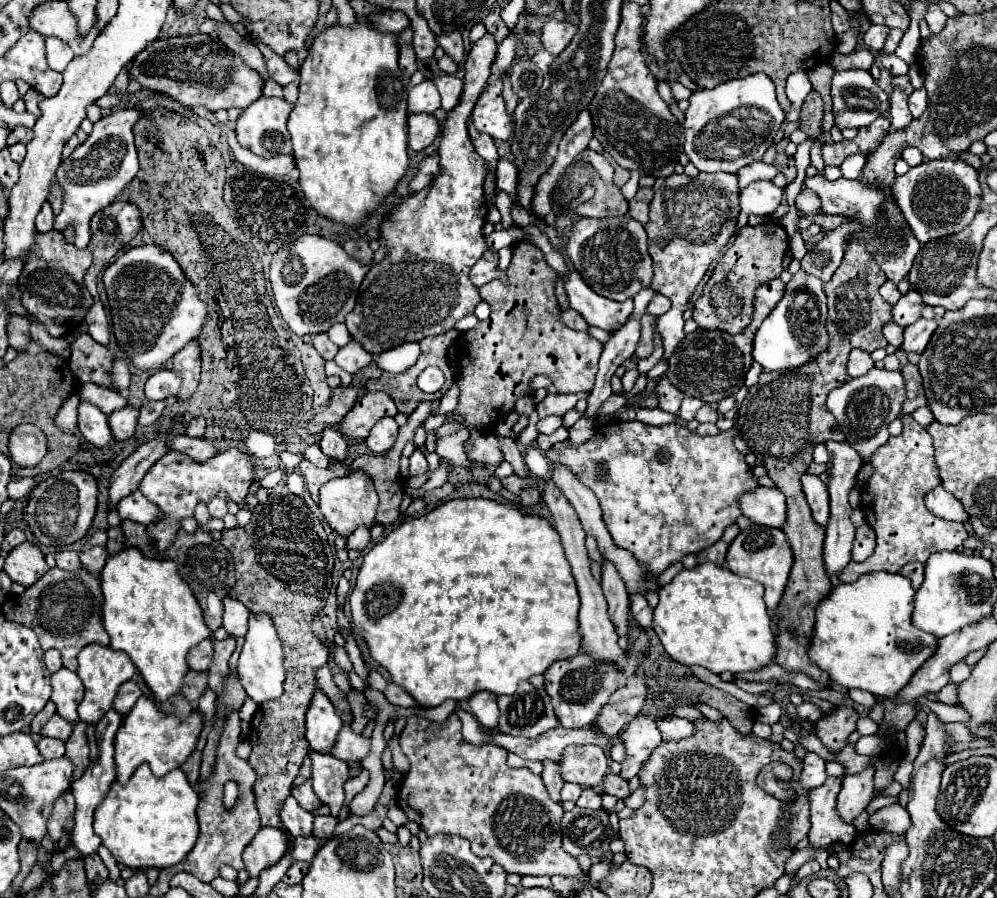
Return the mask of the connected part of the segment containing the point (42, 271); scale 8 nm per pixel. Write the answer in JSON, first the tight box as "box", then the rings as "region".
{"box":[18,230,94,338],"region":[[[50,230],[38,236],[38,244],[34,244],[34,256],[26,260],[18,280],[18,288],[20,302],[26,308],[28,316],[46,326],[50,336],[60,338],[74,332],[84,320],[90,306],[94,304],[94,298],[90,296],[84,284],[84,274],[90,266],[92,266],[90,248],[80,250],[74,244],[68,244],[62,232],[58,230],[54,232]]]}

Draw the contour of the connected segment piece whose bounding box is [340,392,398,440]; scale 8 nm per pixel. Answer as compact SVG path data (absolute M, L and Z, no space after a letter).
M366 392L344 416L340 432L348 438L366 438L372 426L384 416L396 416L394 400L388 392Z

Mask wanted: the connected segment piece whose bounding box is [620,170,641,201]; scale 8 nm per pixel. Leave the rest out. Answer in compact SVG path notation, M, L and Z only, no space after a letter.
M631 170L630 179L620 188L623 196L626 197L628 201L636 195L639 188L640 177L640 172L636 172L636 170Z

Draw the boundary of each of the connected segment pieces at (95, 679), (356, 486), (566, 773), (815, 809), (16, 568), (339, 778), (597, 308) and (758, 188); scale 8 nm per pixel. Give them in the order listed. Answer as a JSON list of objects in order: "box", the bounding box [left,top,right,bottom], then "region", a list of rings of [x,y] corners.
[{"box":[78,644,136,724],"region":[[[90,644],[90,646],[82,648],[82,652],[78,654],[78,664],[80,664],[78,676],[86,688],[84,700],[78,706],[78,718],[86,724],[96,724],[112,708],[118,688],[136,674],[136,668],[126,652],[116,652],[108,646],[100,646],[100,644]]]},{"box":[320,468,378,536],"region":[[[360,468],[352,470],[346,476],[332,478],[330,482],[326,482],[320,488],[320,510],[336,534],[350,536],[354,532],[354,528],[358,528],[362,524],[374,526],[376,508],[378,508],[378,496],[374,490],[374,480],[370,480],[370,476],[366,476],[366,472],[362,472]]]},{"box":[560,744,608,788],"region":[[[592,744],[582,748],[568,748],[560,764],[562,764],[562,778],[566,782],[576,782],[586,788],[600,786],[604,776],[608,774],[606,752]]]},{"box":[808,777,856,850],"region":[[[828,777],[820,788],[810,792],[812,828],[808,834],[808,846],[814,850],[826,848],[830,840],[842,840],[844,844],[850,844],[856,838],[856,828],[846,828],[842,820],[838,820],[838,812],[834,812],[841,784],[841,778]]]},{"box":[4,542,48,586],"region":[[[22,542],[16,546],[4,562],[4,572],[12,578],[12,582],[18,582],[22,586],[34,584],[42,574],[48,572],[48,564],[44,560],[42,550],[36,544]]]},{"box":[308,752,348,816],"region":[[[320,752],[308,754],[312,760],[312,784],[314,792],[330,808],[332,816],[338,816],[344,806],[344,784],[348,780],[348,764]]]},{"box":[564,270,632,334],"region":[[[570,270],[570,278],[568,282],[564,282],[564,288],[568,294],[570,308],[580,312],[590,326],[610,330],[612,334],[626,324],[632,312],[632,300],[620,304],[600,294],[594,294],[594,290],[586,286],[586,282],[580,278],[576,270]]]},{"box":[733,180,784,236],"region":[[[760,180],[760,182],[752,182],[746,188],[742,188],[740,190],[742,212],[740,212],[740,218],[738,218],[733,236],[738,233],[742,226],[746,226],[748,216],[752,216],[752,214],[768,216],[768,214],[772,214],[782,204],[782,198],[784,198],[784,190],[774,186],[774,182]]]}]

